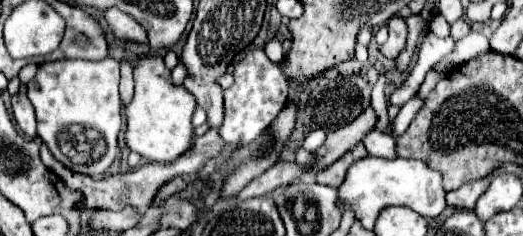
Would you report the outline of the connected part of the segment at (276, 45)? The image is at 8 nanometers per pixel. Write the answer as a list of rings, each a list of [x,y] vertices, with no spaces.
[[[270,39],[264,47],[266,55],[270,61],[282,61],[284,59],[284,51],[282,51],[282,41],[280,39]]]

